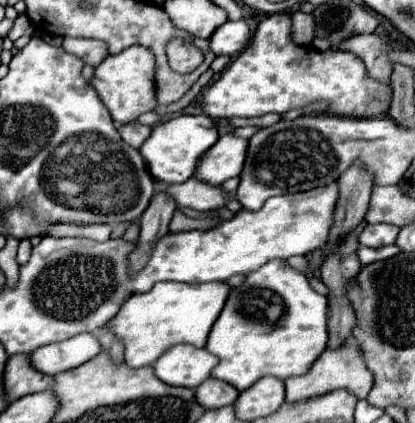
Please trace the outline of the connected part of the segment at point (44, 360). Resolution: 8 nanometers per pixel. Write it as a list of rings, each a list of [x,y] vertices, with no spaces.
[[[82,333],[70,339],[34,349],[34,353],[28,353],[28,361],[32,369],[46,375],[56,375],[60,371],[68,371],[86,363],[98,353],[100,353],[100,343],[96,335]]]

